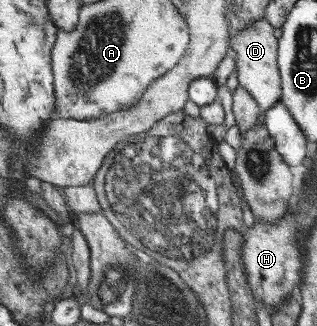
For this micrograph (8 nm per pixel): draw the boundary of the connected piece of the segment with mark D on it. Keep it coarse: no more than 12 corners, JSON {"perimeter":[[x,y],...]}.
{"perimeter":[[266,20],[238,30],[234,72],[263,110],[280,95],[277,40]]}

